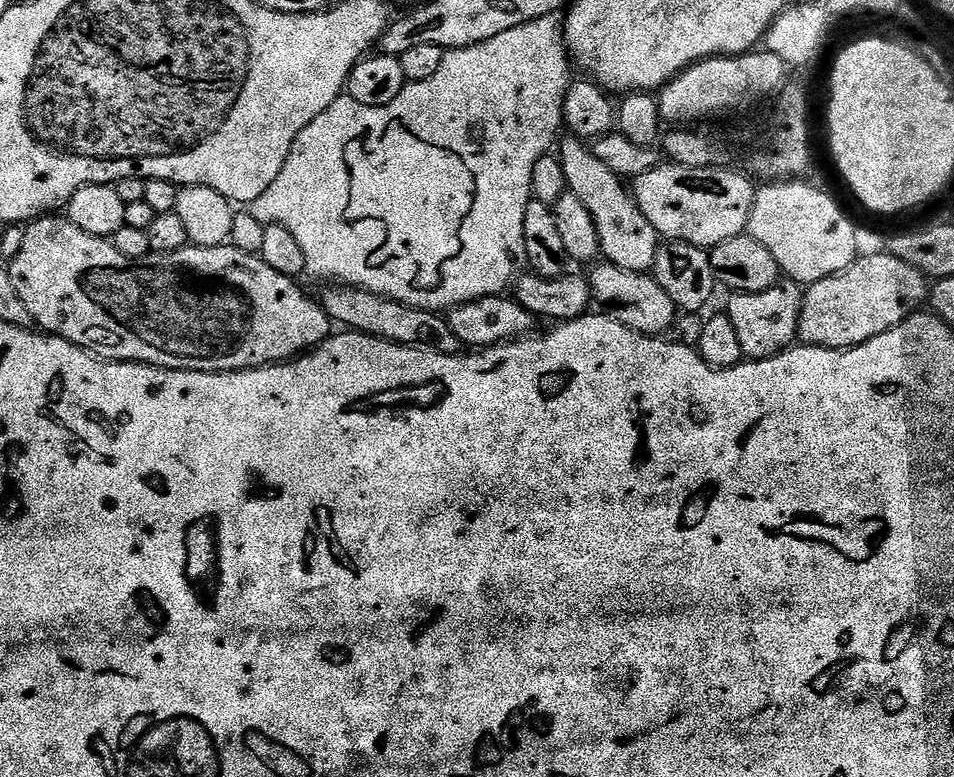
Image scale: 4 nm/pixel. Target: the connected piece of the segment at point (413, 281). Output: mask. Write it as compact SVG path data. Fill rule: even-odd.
M556 14L514 26L514 30L506 30L503 34L494 34L494 38L486 38L486 42L445 51L442 66L438 66L438 71L431 78L426 78L426 82L405 83L402 94L398 94L398 98L386 106L362 106L362 102L354 102L354 98L341 94L329 108L318 114L318 118L314 118L314 122L310 122L310 126L306 126L306 130L298 134L286 164L282 166L282 172L278 178L274 178L266 194L255 200L250 210L254 218L258 218L258 222L265 226L286 226L286 230L294 234L302 254L306 254L308 272L328 280L324 282L335 282L349 288L365 288L367 292L397 300L399 304L437 314L483 296L501 295L505 291L504 287L508 283L511 285L521 271L526 206L534 199L534 162L549 155L561 135L564 99L573 79L574 64L568 54L568 45L564 42L561 17Z

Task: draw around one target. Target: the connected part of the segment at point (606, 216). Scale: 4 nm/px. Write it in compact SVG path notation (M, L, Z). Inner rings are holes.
M568 134L559 141L558 159L566 174L567 191L578 194L586 210L590 210L590 218L594 218L600 256L622 270L651 273L662 237L656 233L654 226L650 226L646 214L642 214L638 202L632 197L629 185L614 170L610 170L605 162L600 162L593 149L578 136Z

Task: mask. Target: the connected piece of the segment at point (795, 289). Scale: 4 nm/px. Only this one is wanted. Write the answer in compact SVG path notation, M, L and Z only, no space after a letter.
M785 279L783 284L761 292L738 292L729 295L726 314L734 324L738 343L748 360L765 360L777 356L785 348L797 343L796 331L804 292L801 285L795 284L792 280Z

